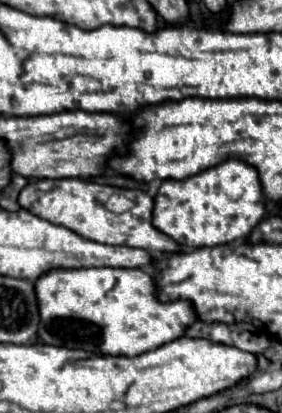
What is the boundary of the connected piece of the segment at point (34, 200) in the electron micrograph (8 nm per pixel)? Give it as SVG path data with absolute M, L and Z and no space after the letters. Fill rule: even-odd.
M36 179L30 181L18 195L20 207L32 211L34 215L40 215L42 219L48 219L50 223L60 223L62 227L68 227L76 231L78 235L84 235L86 239L108 243L108 245L126 245L126 247L140 247L154 253L174 253L180 251L180 245L172 241L168 235L152 227L152 197L144 191L130 191L130 189L116 189L110 185L98 185L94 181L84 179ZM122 193L128 199L134 201L134 207L122 215L116 215L104 207L104 201L108 201L110 195Z

